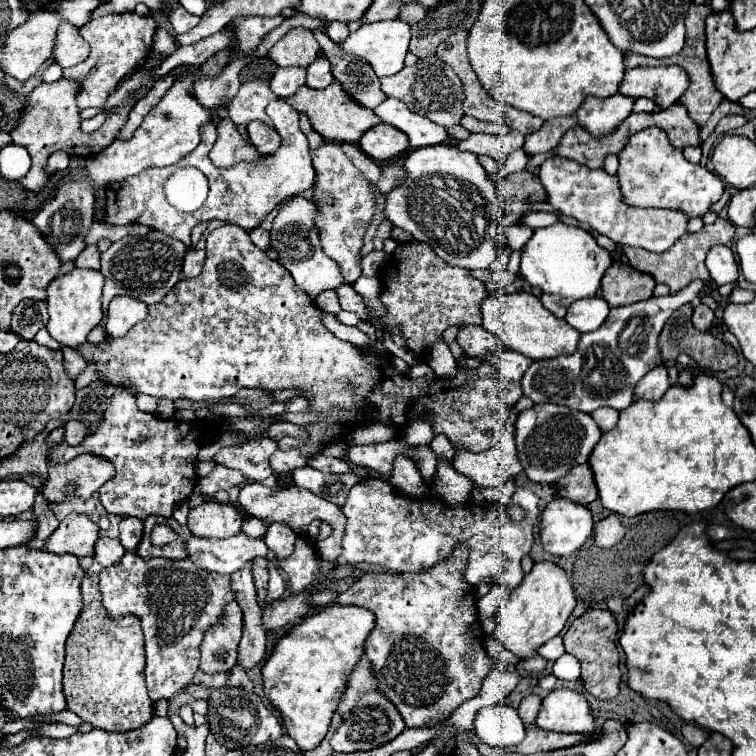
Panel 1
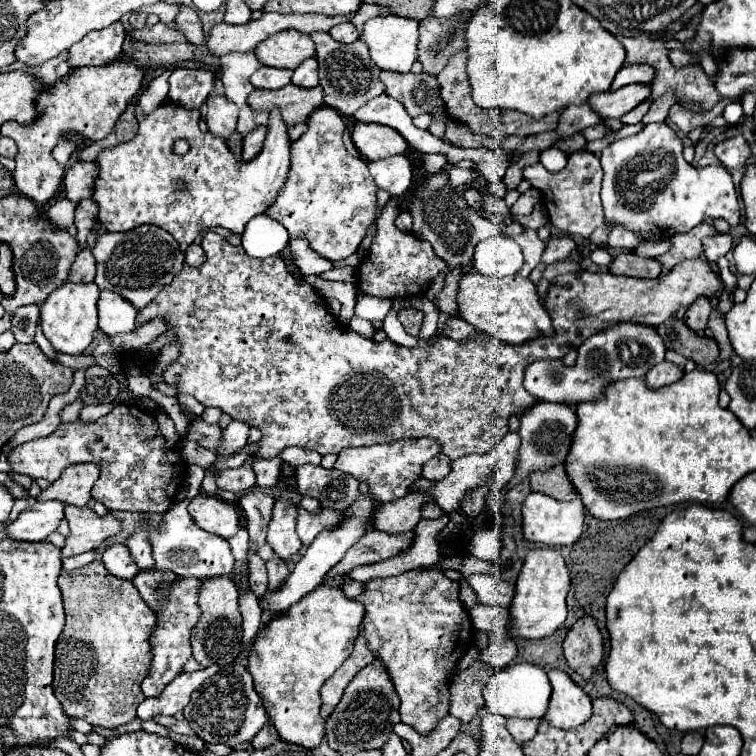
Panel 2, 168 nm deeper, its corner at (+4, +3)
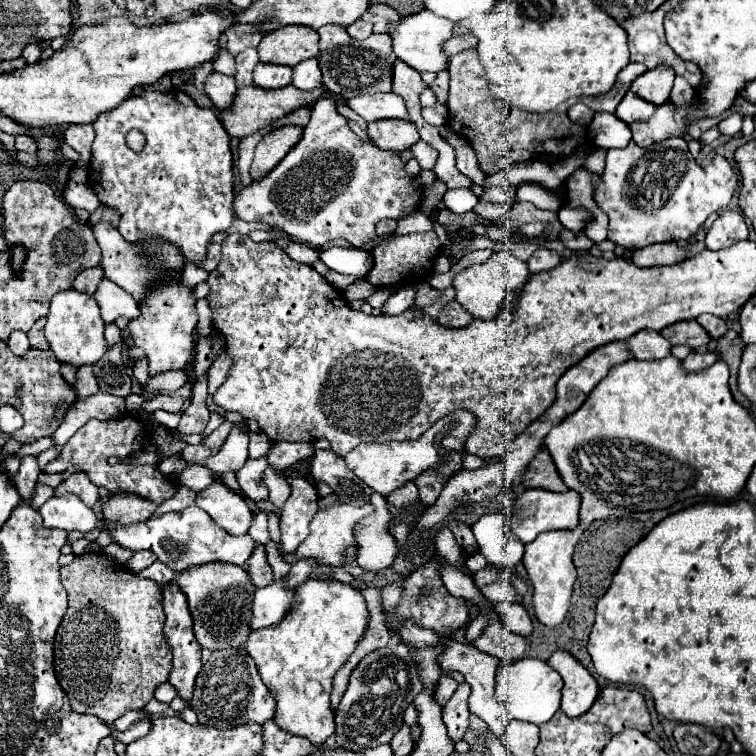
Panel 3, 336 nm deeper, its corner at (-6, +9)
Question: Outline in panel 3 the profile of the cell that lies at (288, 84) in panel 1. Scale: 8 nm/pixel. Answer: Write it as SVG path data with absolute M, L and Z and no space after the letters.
M258 64L254 70L254 86L276 90L284 88L292 82L292 68L290 66L276 66L276 64Z

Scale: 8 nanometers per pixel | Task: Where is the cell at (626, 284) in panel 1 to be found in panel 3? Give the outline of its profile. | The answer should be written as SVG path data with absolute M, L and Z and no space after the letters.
M666 242L666 244L652 244L646 246L642 250L636 250L632 254L632 262L636 266L672 266L678 264L682 260L686 260L688 250L684 250L682 246L674 244L674 242Z

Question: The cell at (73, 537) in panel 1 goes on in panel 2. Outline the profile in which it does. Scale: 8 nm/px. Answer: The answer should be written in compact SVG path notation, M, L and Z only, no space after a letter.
M66 506L64 512L70 524L70 536L66 538L62 556L96 550L106 538L114 536L120 530L120 522L114 516L96 516L94 510L88 506Z

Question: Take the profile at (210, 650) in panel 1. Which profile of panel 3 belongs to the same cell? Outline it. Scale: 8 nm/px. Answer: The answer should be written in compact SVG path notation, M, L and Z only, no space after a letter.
M212 562L208 566L192 566L188 570L178 572L176 584L184 592L192 618L194 618L194 634L202 648L222 650L222 648L242 648L250 628L248 622L252 618L252 596L254 584L242 566L232 566L228 562Z

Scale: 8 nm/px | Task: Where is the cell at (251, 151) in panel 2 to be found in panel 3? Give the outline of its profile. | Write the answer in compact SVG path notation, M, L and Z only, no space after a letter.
M284 126L268 132L254 150L254 160L250 166L252 180L260 180L268 174L268 170L272 170L272 166L276 166L276 162L280 162L280 158L284 158L296 142L300 142L300 134L302 128L298 126Z

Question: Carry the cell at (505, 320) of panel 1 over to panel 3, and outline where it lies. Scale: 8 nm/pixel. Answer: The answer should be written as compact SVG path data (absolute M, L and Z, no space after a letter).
M498 250L486 262L472 264L460 270L452 280L452 286L456 290L456 300L466 308L466 312L470 312L474 318L490 320L498 314L502 304L512 296L512 288L522 286L528 280L528 276L530 276L530 270L526 262L518 260L508 250Z

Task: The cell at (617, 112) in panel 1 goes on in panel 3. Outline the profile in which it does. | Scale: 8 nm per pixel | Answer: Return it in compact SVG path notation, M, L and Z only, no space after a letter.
M656 66L632 82L632 92L654 106L660 106L670 98L674 76L676 74L670 66Z

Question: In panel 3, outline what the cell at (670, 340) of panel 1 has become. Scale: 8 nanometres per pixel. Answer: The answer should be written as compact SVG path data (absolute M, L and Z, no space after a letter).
M696 320L676 322L668 328L664 328L660 334L666 340L670 340L670 344L684 344L684 346L690 346L690 348L700 348L700 346L710 344L708 332Z

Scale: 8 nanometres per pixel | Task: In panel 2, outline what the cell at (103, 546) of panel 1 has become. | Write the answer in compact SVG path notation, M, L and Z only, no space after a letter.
M124 544L108 546L102 554L102 562L104 562L104 566L110 574L114 574L118 578L124 578L124 580L132 580L138 572L138 566L130 558L130 552Z

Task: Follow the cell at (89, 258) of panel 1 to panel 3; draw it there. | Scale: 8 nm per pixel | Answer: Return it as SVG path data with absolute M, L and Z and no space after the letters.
M96 266L96 268L88 268L88 270L82 270L80 274L78 274L78 278L74 280L74 290L78 290L78 292L84 292L84 294L94 294L96 292L96 288L98 288L98 282L104 278L104 274L102 274L102 268L100 266Z

